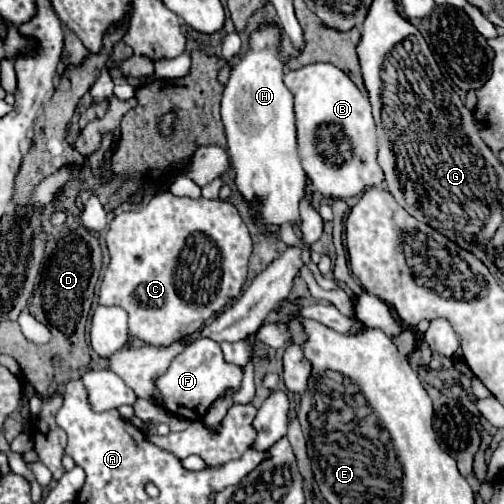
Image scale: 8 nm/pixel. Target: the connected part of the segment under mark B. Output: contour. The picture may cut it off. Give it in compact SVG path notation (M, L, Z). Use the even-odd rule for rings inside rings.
M312 63L292 69L284 83L294 95L298 153L312 187L324 197L350 199L384 181L378 165L378 135L370 101L350 81L350 77L330 63ZM346 151L346 153L342 153Z

